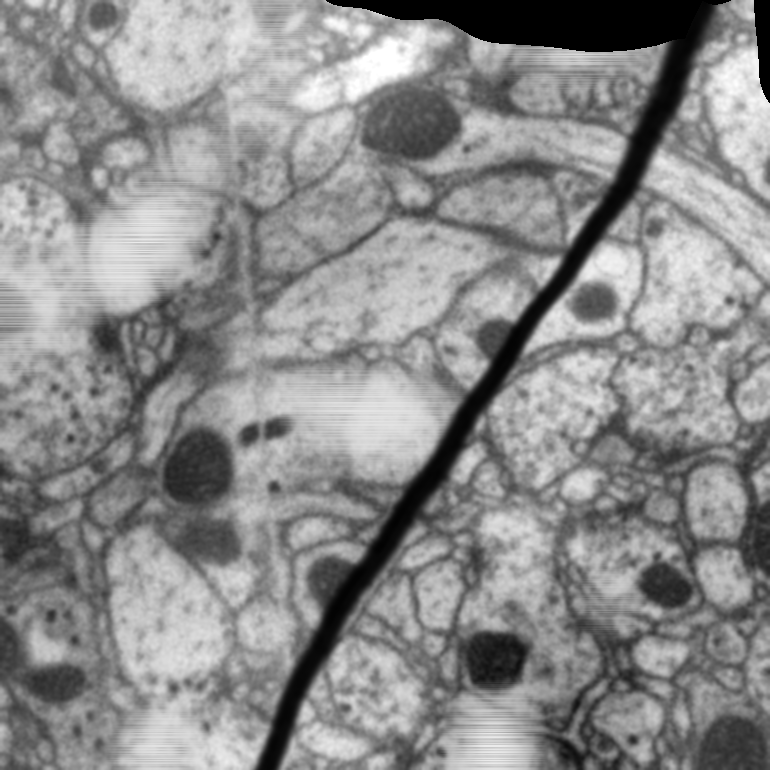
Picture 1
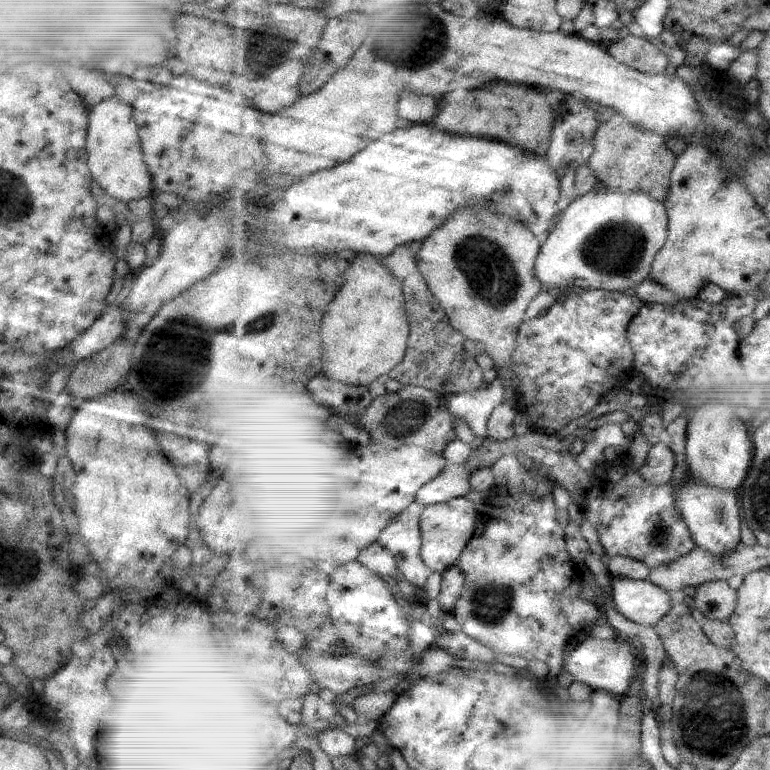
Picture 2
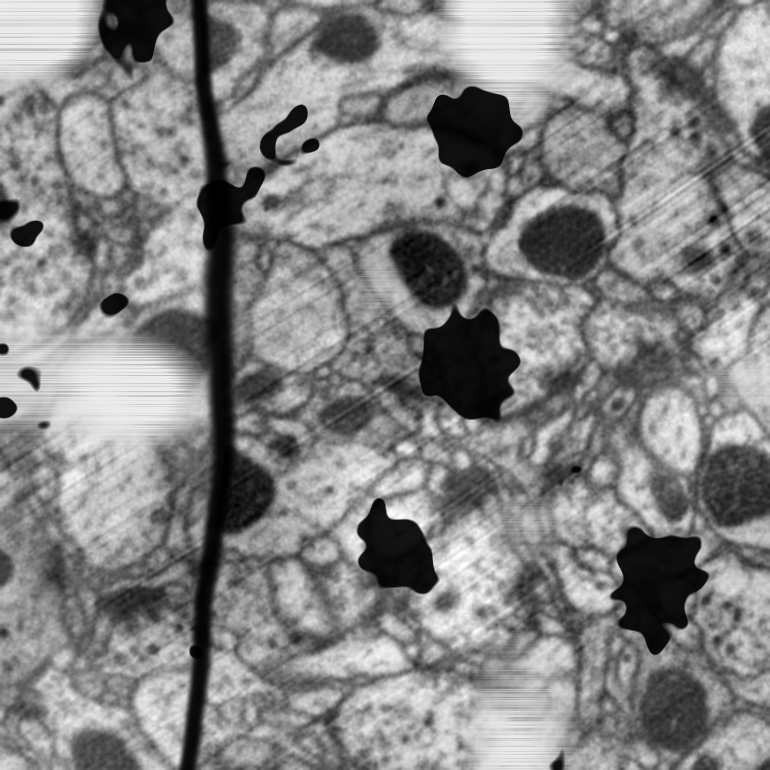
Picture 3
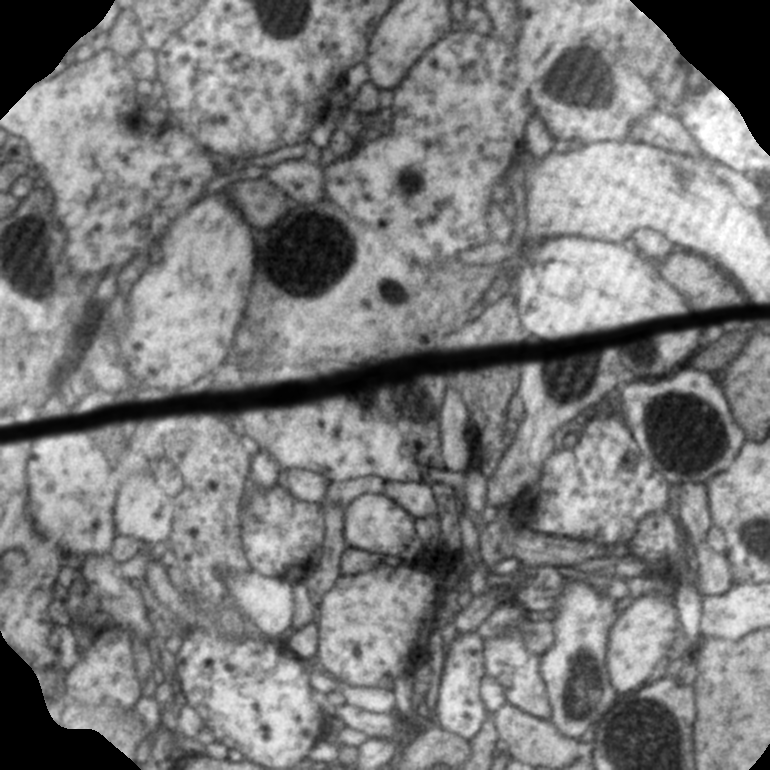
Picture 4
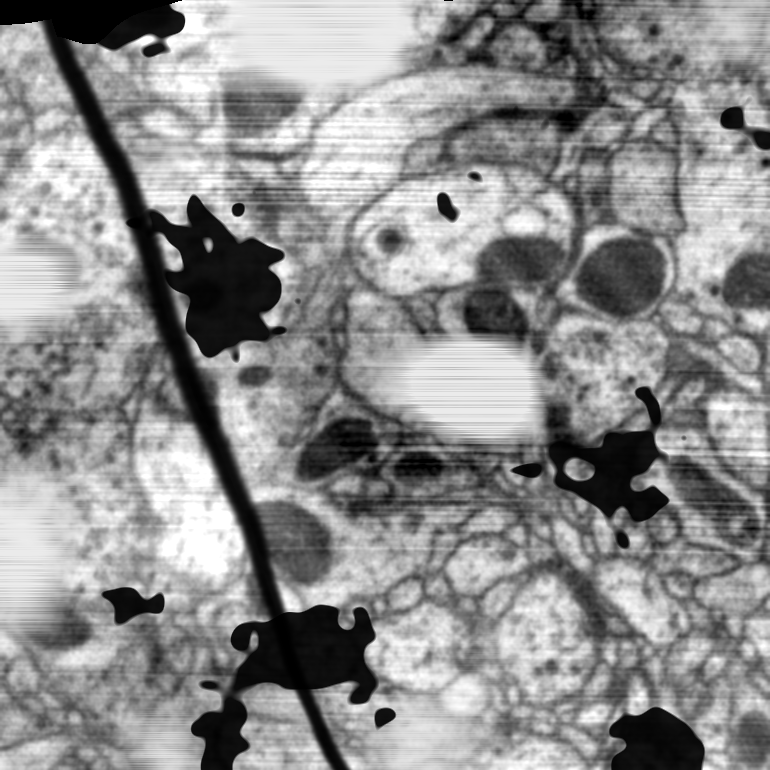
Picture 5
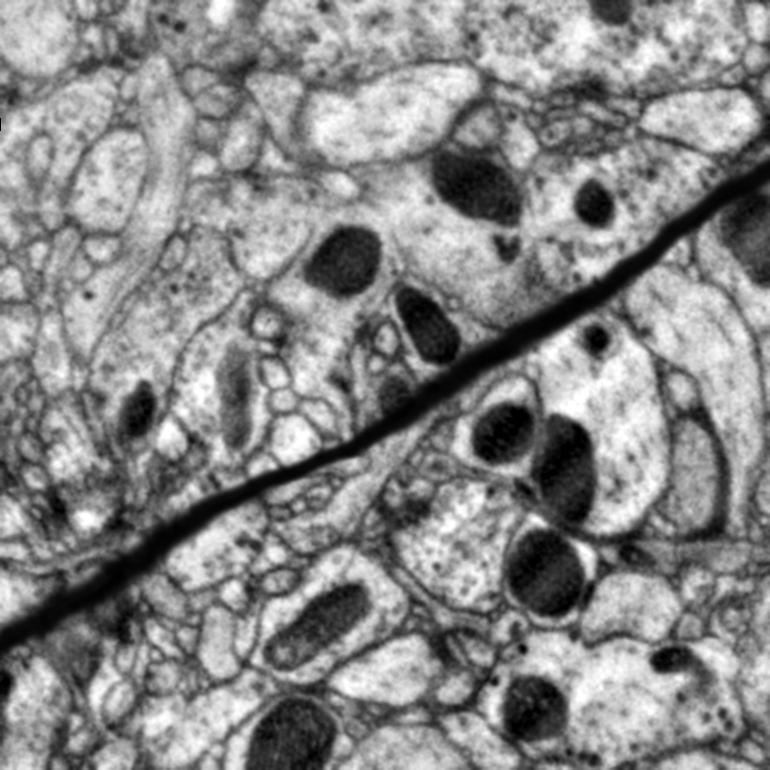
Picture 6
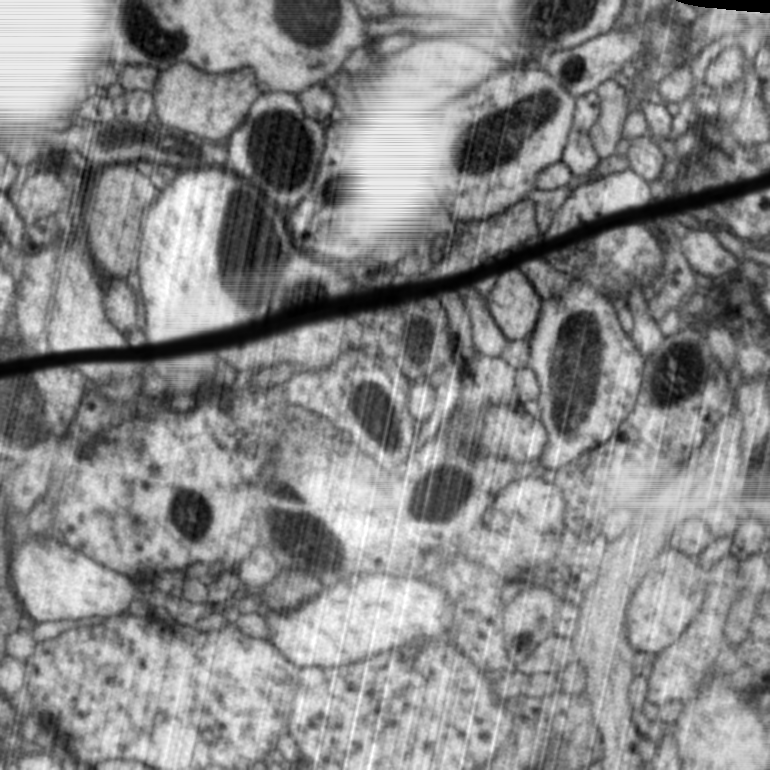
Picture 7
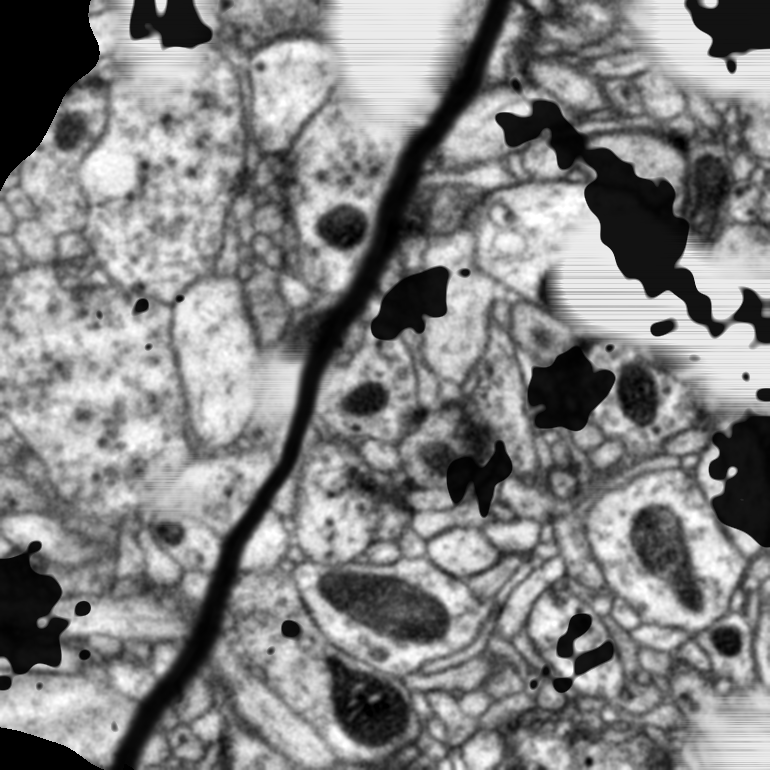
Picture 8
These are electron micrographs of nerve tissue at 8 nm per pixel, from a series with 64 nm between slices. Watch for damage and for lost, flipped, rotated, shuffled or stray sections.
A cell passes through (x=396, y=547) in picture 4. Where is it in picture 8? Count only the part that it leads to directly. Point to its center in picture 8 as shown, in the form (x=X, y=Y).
(x=463, y=552)

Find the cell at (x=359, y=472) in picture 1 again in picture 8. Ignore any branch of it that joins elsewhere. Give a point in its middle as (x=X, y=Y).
(x=459, y=298)

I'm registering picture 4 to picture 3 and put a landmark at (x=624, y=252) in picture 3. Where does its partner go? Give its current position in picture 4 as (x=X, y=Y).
(x=718, y=484)

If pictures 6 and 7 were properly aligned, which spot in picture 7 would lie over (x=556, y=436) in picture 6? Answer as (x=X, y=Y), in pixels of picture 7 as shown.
(x=253, y=290)

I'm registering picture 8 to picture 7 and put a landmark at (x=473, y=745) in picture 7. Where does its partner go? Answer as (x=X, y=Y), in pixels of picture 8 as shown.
(x=71, y=470)

